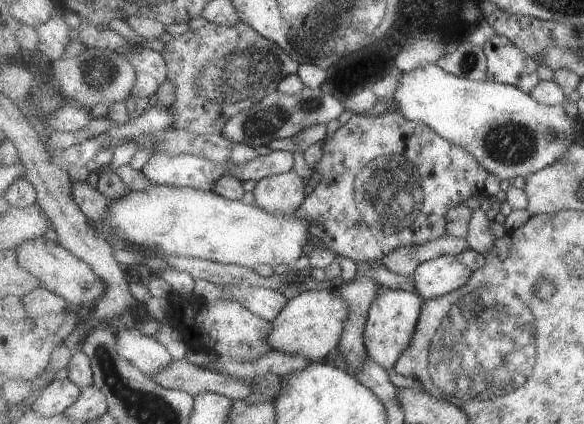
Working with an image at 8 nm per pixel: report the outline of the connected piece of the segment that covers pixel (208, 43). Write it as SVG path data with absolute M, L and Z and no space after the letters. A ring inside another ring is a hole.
M208 22L204 27L174 36L166 43L164 59L168 64L168 81L176 85L176 99L170 109L176 115L172 128L183 129L198 134L216 134L240 111L262 101L267 94L278 90L278 86L288 75L298 73L301 63L280 47L275 41L258 33L250 24L238 22L233 26L221 26Z

